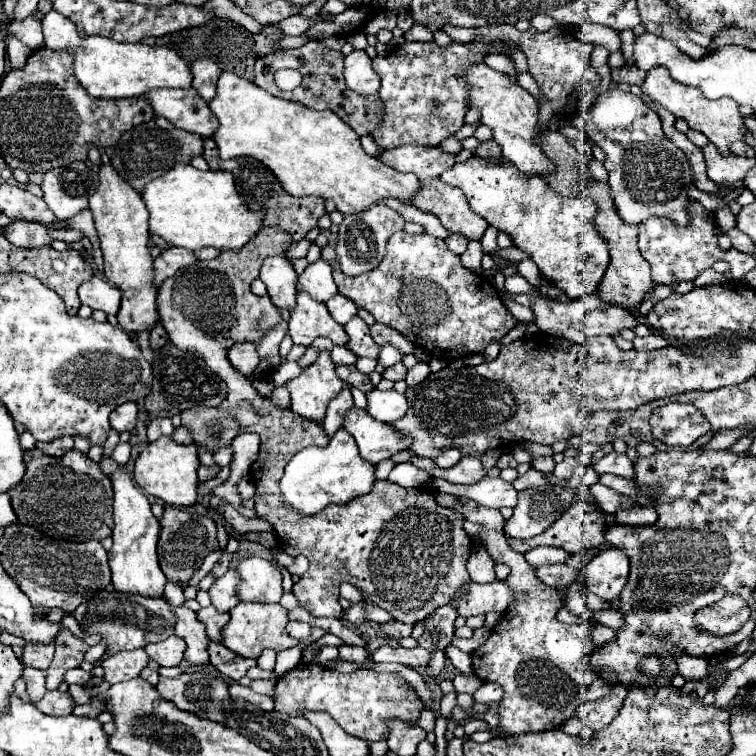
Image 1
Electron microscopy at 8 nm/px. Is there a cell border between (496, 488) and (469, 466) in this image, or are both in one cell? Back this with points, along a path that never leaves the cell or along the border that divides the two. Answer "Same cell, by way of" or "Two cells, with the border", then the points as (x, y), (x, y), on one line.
Two cells, with the border (431, 478), (440, 478), (450, 483), (469, 485), (477, 483), (487, 476)

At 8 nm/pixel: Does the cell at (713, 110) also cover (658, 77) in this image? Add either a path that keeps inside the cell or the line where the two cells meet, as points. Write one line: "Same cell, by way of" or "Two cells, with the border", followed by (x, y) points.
Same cell, by way of (682, 103)

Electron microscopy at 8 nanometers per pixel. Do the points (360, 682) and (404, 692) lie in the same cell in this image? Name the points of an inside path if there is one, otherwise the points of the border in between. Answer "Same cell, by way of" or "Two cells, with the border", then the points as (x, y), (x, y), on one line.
Same cell, by way of (382, 693)

